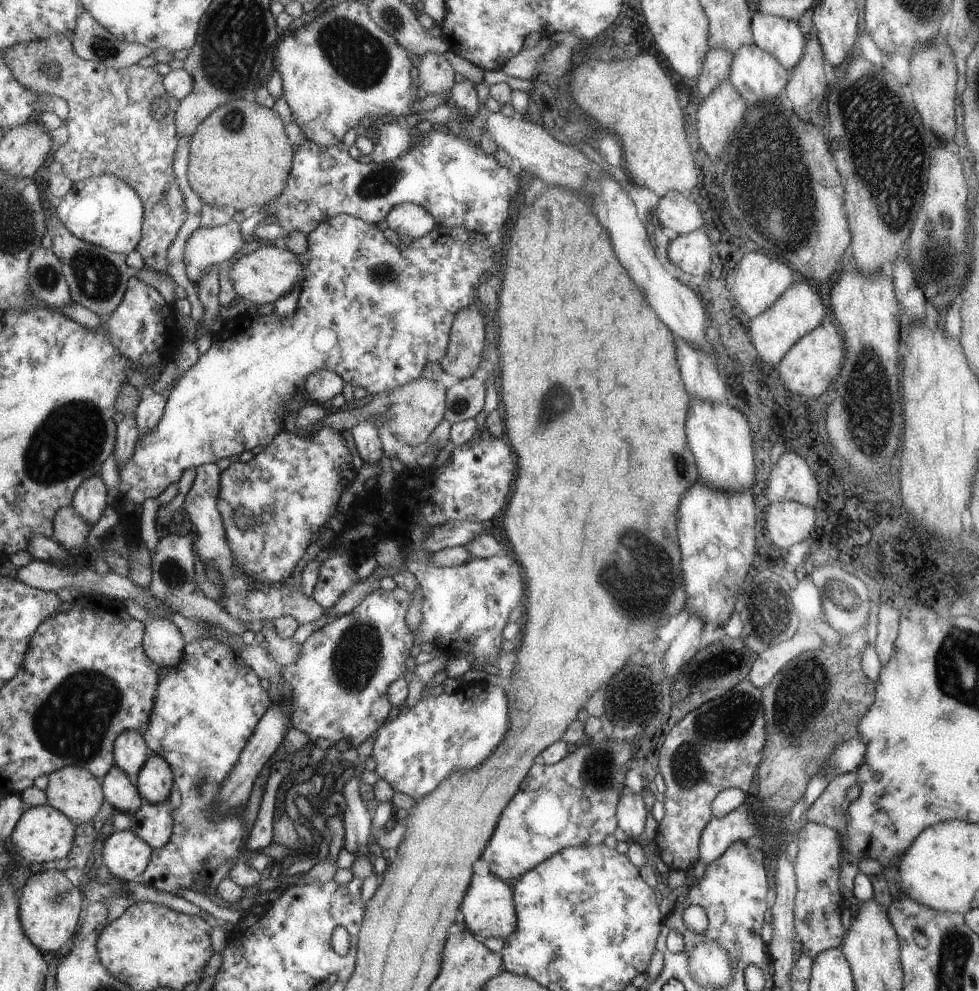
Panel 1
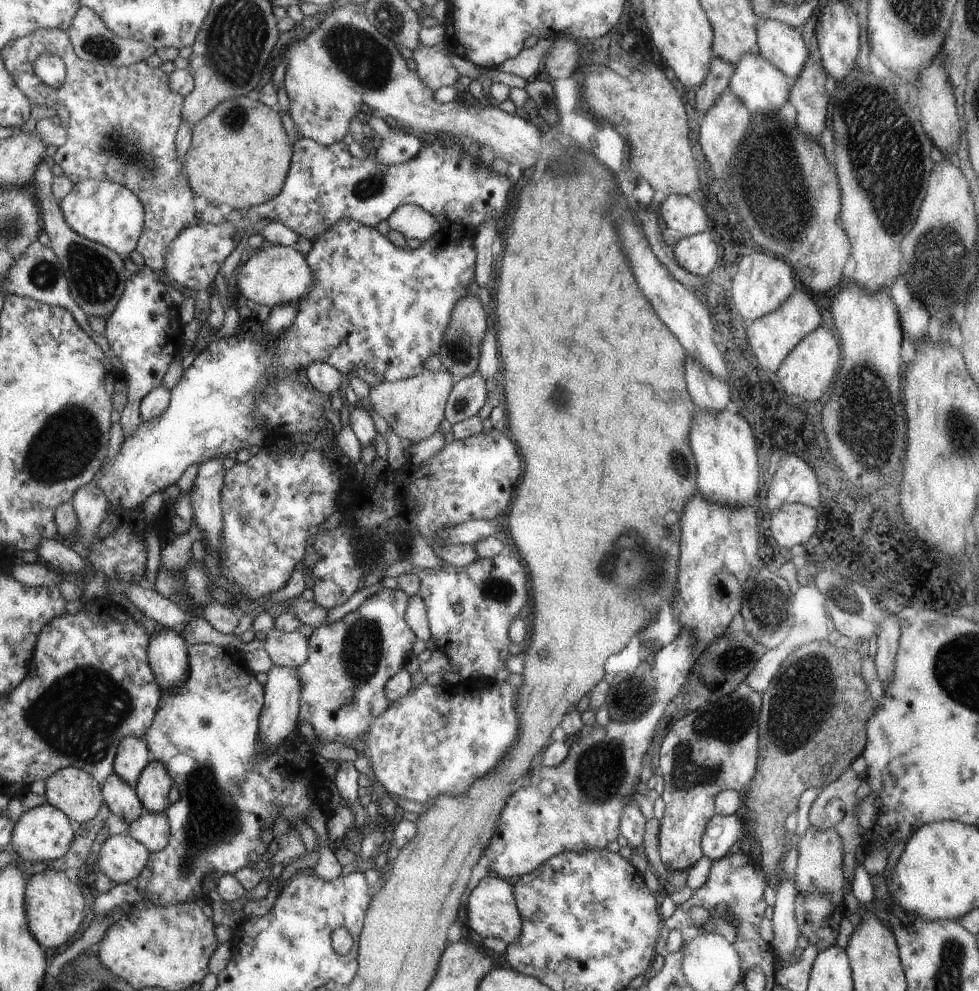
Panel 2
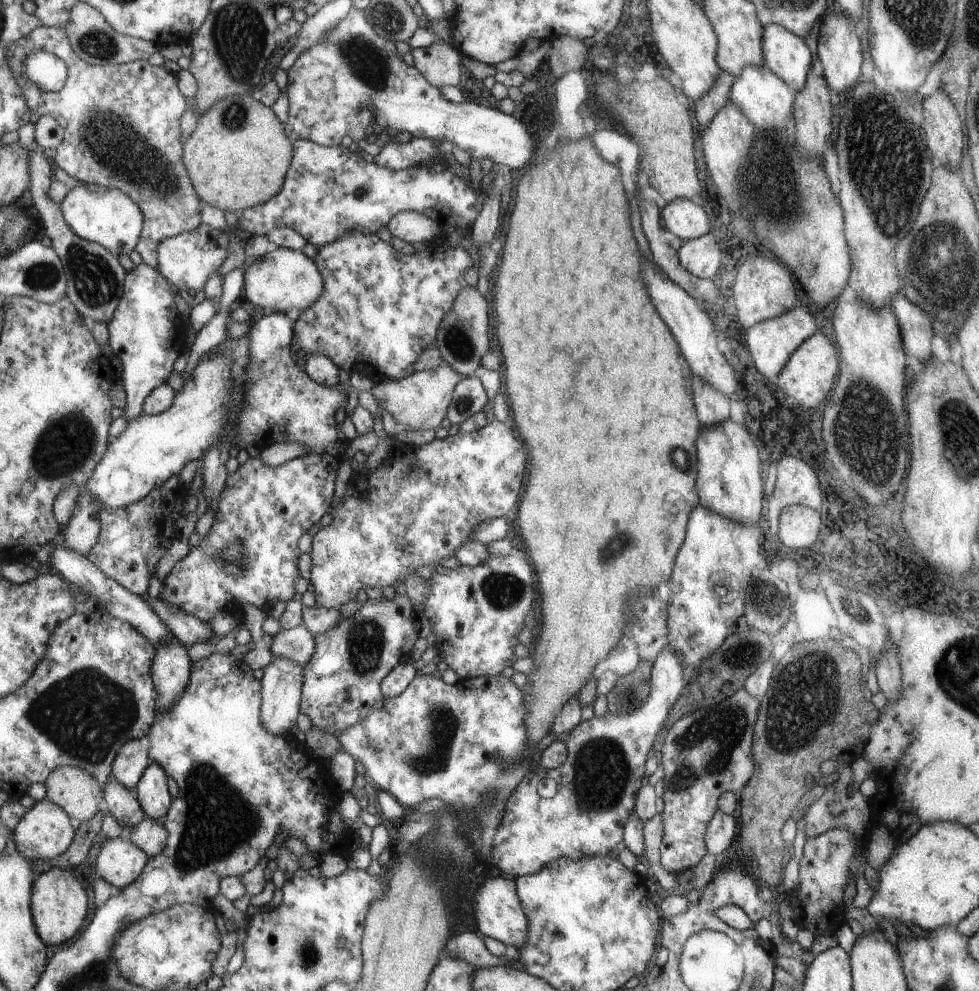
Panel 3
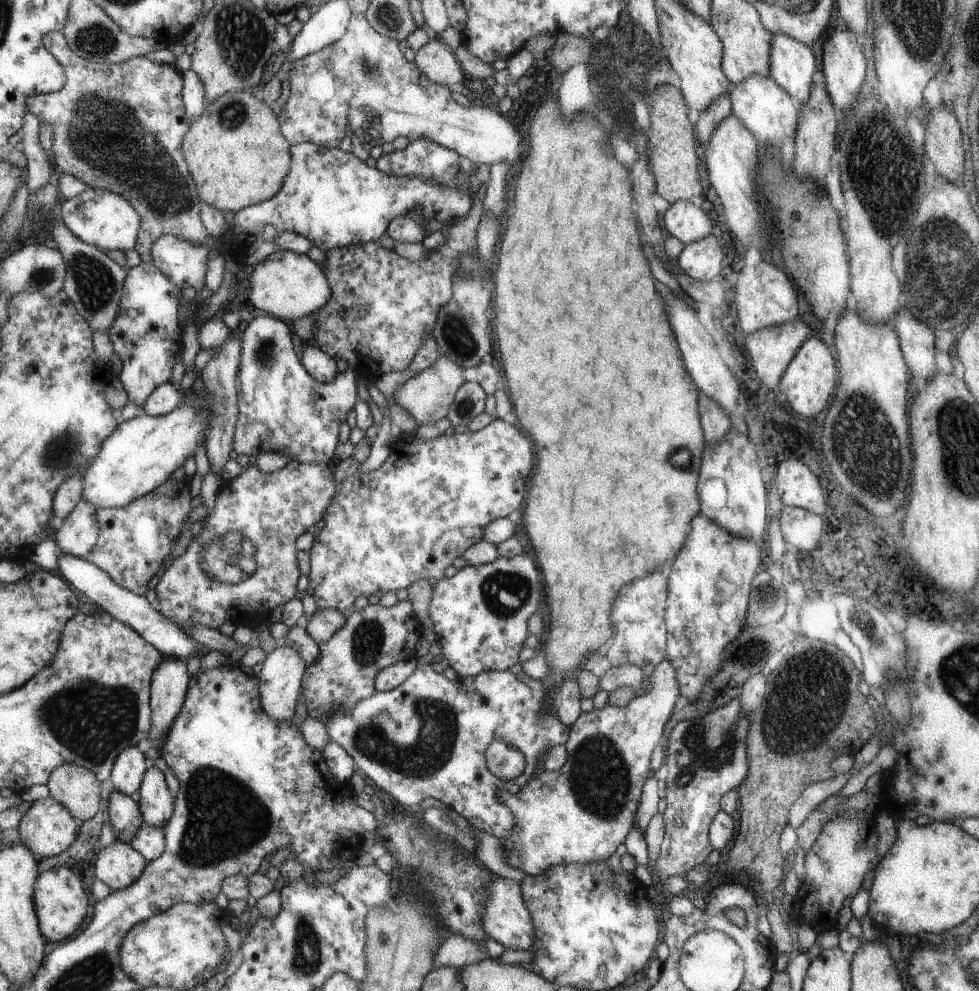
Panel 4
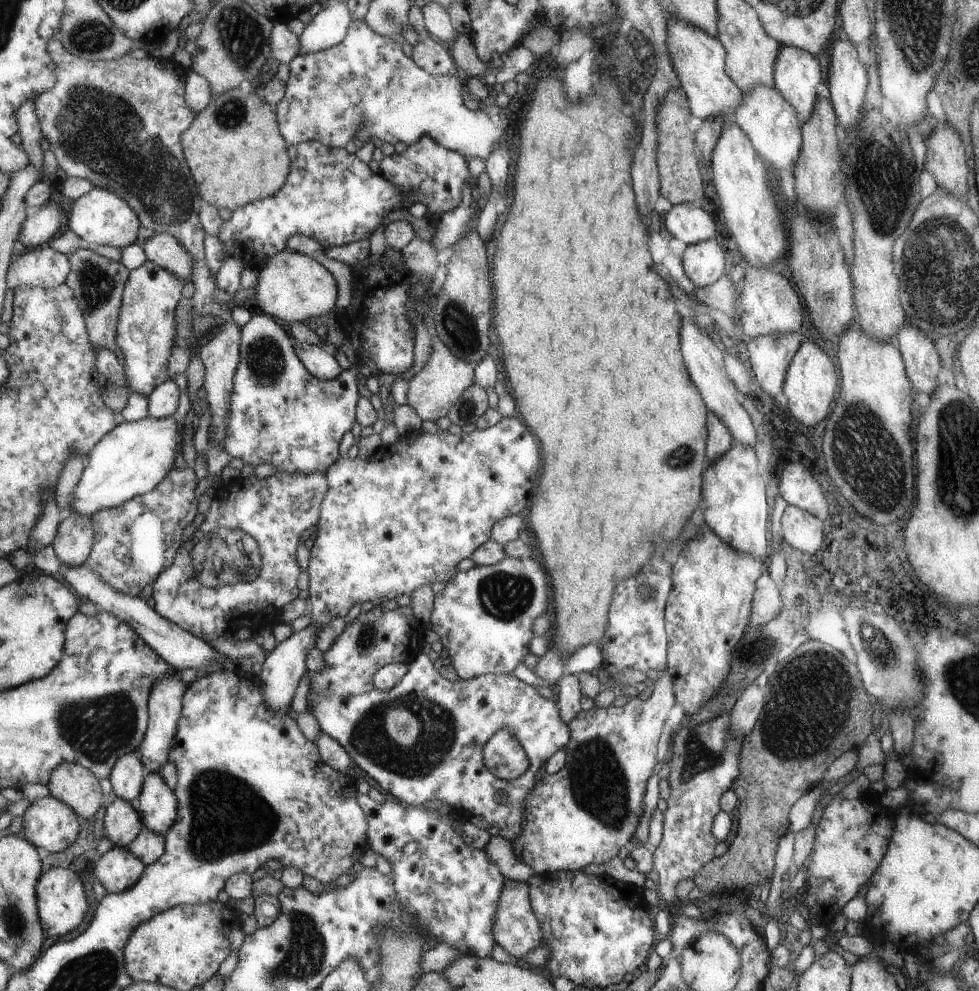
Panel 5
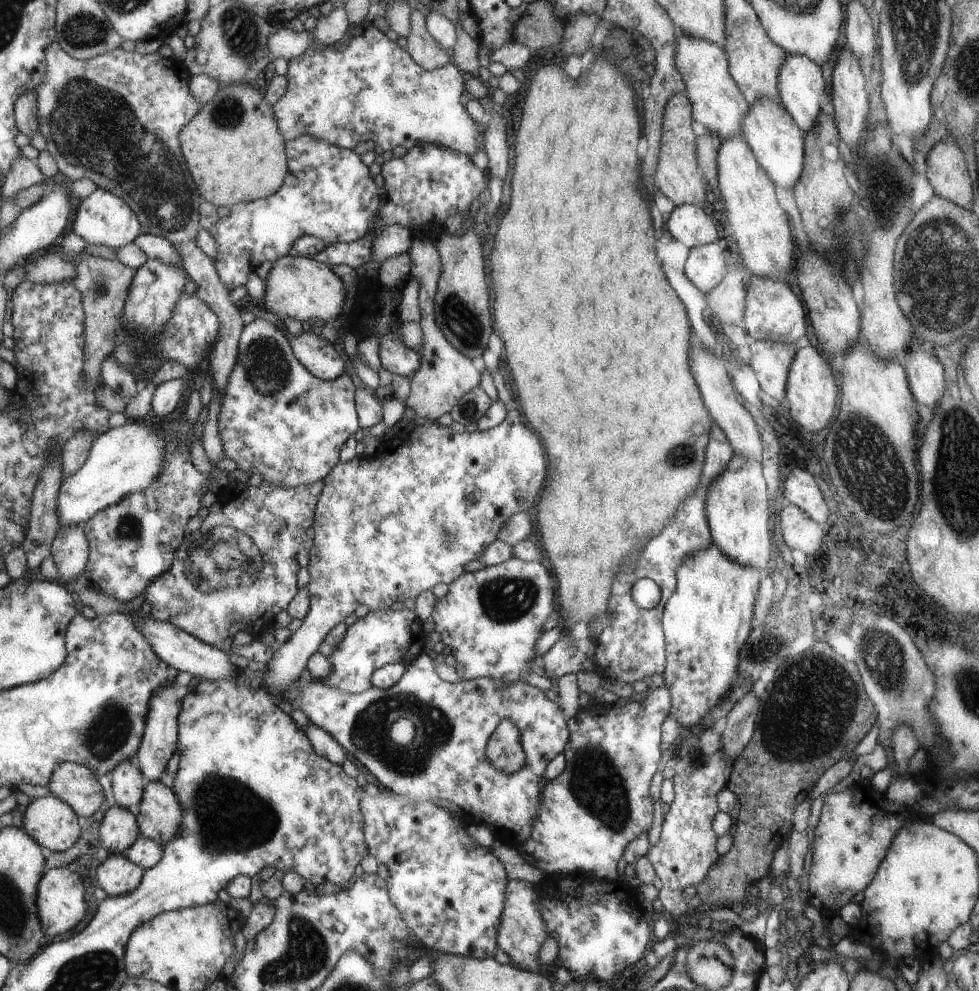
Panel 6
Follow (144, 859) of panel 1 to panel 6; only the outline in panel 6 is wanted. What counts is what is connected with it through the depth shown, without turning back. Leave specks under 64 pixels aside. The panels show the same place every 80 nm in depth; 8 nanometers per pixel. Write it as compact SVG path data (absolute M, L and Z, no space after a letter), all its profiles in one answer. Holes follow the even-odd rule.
M110 853L97 868L98 886L107 895L126 895L142 883L146 869L135 864L126 853Z

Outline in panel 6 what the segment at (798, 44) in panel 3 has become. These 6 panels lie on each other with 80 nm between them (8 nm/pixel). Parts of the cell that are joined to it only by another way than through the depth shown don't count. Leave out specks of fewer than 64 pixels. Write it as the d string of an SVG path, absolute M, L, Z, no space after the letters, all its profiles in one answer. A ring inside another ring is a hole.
M786 53L778 72L778 91L783 108L804 134L819 116L819 94L823 92L821 67L803 55Z

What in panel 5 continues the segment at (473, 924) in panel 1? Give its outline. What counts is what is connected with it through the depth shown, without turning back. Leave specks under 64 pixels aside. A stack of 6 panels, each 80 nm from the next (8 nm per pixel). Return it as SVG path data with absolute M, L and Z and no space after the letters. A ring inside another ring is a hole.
M506 879L502 884L501 896L494 912L491 932L494 942L508 952L518 963L525 953L539 946L542 938L541 925L530 905L530 893L525 881Z

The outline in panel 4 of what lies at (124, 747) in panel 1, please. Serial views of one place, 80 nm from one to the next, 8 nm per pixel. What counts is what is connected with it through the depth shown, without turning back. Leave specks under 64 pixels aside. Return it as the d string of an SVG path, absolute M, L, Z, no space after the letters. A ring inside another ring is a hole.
M130 746L118 756L112 771L112 782L115 790L129 796L138 797L144 776L150 767L147 755L139 746Z

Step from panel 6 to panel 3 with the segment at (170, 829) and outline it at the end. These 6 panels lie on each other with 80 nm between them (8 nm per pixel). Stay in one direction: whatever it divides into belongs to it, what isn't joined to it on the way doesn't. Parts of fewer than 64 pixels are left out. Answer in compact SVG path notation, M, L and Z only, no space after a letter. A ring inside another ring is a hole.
M151 761L135 788L143 810L155 820L165 818L174 803L174 799L169 794L167 774L168 772L160 762Z

